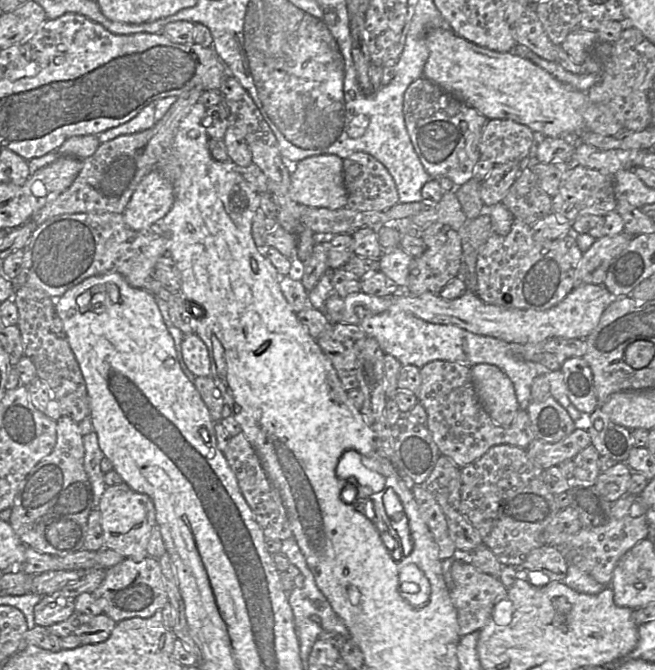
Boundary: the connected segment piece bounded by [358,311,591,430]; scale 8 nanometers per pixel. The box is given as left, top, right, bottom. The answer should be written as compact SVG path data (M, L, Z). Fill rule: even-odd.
M383 312L367 315L358 324L369 337L377 340L385 354L395 357L402 366L424 367L433 361L457 362L469 367L477 364L497 366L511 380L519 408L527 410L535 377L545 375L550 384L550 395L568 412L578 429L588 430L591 413L580 412L566 394L563 373L549 370L538 362L525 361L512 354L512 345L501 339L478 335L454 325L434 324L407 312Z

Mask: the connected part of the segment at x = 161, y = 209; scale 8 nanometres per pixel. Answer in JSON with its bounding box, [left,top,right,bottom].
[123,168,174,230]

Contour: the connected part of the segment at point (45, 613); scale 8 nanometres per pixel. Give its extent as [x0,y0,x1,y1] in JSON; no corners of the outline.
[34,590,75,627]

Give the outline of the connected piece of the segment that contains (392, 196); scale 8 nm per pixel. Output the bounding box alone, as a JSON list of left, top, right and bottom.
[343,152,399,211]

